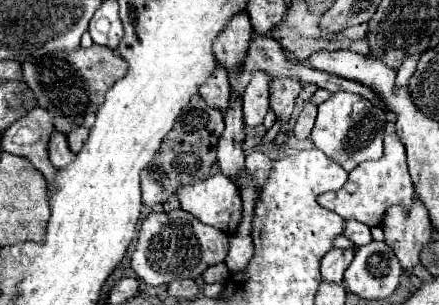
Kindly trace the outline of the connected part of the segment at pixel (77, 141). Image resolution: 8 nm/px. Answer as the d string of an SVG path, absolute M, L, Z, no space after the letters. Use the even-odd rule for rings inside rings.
M77 127L77 129L73 129L73 131L67 135L69 149L71 149L73 153L79 153L81 147L83 147L83 143L87 141L87 137L89 137L89 129L85 129L85 127Z

